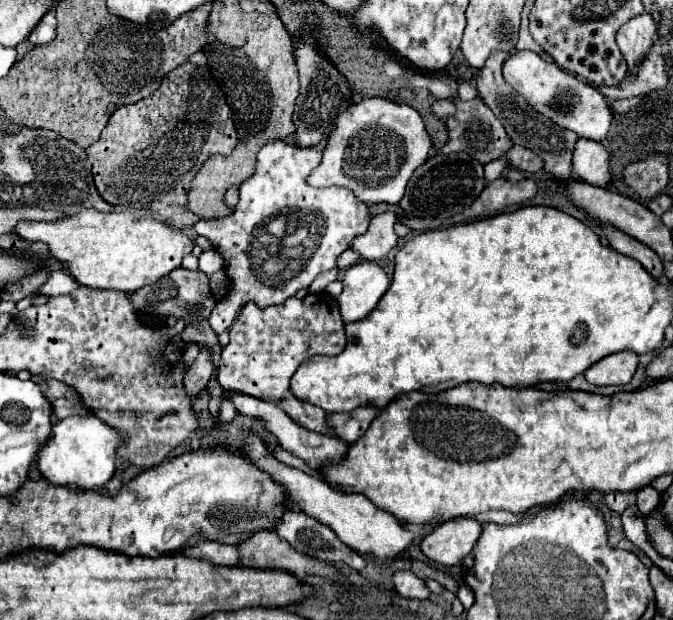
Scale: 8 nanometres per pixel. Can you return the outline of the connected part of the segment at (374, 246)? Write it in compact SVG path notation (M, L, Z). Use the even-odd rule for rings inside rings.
M384 212L378 214L370 220L370 226L364 234L356 236L352 240L352 250L360 254L364 260L380 260L384 258L398 242L398 236L394 232L394 222L396 214L394 212Z

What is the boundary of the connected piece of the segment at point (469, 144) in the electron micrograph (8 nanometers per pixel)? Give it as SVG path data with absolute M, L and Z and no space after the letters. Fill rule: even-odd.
M476 96L474 100L456 100L456 114L448 118L448 130L450 130L450 142L444 146L444 152L452 152L452 150L464 150L470 154L476 154L476 158L480 158L480 162L488 164L490 160L500 158L506 150L512 148L512 140L506 136L504 126L500 124L500 120L492 114L492 110L488 110L488 106L482 102L480 96Z

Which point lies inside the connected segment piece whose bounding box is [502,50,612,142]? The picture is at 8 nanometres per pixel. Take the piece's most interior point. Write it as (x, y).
(572, 104)

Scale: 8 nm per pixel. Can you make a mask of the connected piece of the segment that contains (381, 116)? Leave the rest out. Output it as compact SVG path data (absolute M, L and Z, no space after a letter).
M382 98L362 100L352 104L340 120L336 120L336 130L328 136L322 164L312 172L308 182L316 188L348 188L366 204L398 204L416 166L430 158L430 150L432 138L414 108Z

